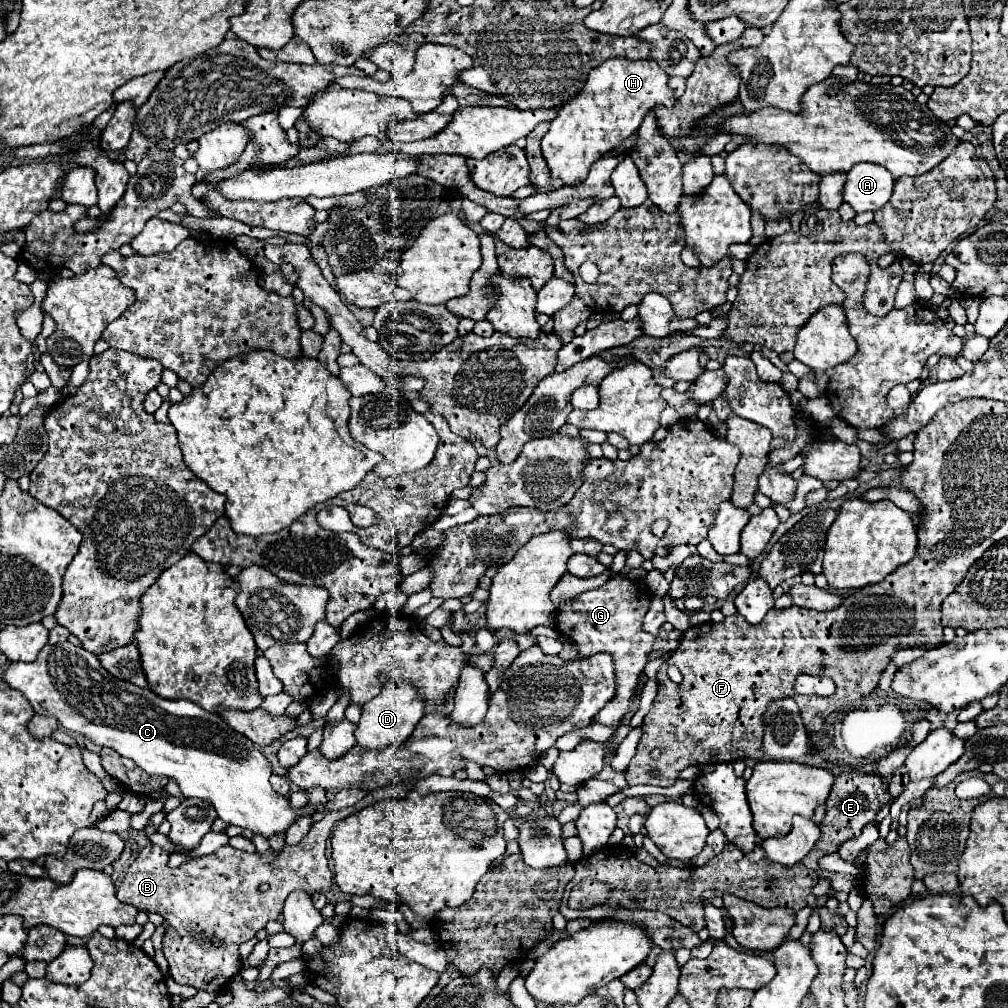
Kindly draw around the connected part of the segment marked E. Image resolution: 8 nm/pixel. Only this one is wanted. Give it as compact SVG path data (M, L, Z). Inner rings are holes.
M853 768L853 770L847 770L847 772L841 772L835 782L833 782L833 788L831 788L831 794L825 802L827 806L827 812L825 812L825 818L823 822L819 824L819 830L821 830L821 838L817 840L815 848L803 858L803 864L809 868L809 870L819 870L817 866L817 860L823 856L823 854L831 854L837 850L837 846L849 838L857 838L861 834L861 830L871 822L875 820L877 812L885 806L893 802L893 796L889 794L887 790L887 784L883 782L883 776L879 774L871 774L871 772L865 772L861 768Z

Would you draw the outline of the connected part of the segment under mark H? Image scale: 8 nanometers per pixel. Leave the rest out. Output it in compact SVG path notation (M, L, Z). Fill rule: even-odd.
M617 56L613 60L605 60L599 68L593 68L583 90L577 92L575 98L567 100L567 104L559 106L557 118L551 122L549 132L541 140L551 176L561 178L565 184L585 180L591 164L631 136L651 108L657 104L675 104L673 90L667 82L667 72L663 72L651 58L627 60Z

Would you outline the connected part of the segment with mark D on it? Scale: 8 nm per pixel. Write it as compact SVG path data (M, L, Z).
M403 680L387 682L383 686L383 692L379 696L375 696L373 700L369 700L369 704L365 704L361 710L363 710L363 714L357 724L355 738L363 750L383 750L393 744L403 744L403 740L407 740L411 736L417 722L425 714L423 702L415 694L415 686L409 682L403 682Z

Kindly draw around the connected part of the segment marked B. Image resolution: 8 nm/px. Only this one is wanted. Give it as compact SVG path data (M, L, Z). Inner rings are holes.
M398 784L379 788L375 792L371 792L363 802L355 804L353 808L347 810L337 810L337 812L329 812L321 822L313 824L309 834L295 846L285 844L281 850L267 850L263 854L259 852L243 852L237 850L233 846L223 846L217 852L209 854L209 856L201 856L201 858L191 858L187 862L183 862L179 868L169 868L167 860L169 854L165 850L161 850L155 844L145 846L139 856L135 858L135 862L129 866L119 890L117 890L117 898L121 902L133 904L139 910L149 910L149 912L157 912L161 914L169 924L169 932L165 932L163 938L163 954L169 962L169 974L175 982L179 984L189 984L197 990L207 990L207 992L221 992L217 988L223 988L225 982L235 976L231 972L237 972L237 968L241 966L239 962L239 946L251 938L255 938L257 930L265 928L265 924L271 918L277 918L283 910L283 902L285 898L295 892L295 890L303 890L309 896L317 894L317 892L329 892L331 884L333 884L333 876L329 872L329 864L325 858L325 842L331 834L333 824L339 818L347 818L349 814L353 814L359 808L365 808L367 804L373 804L375 800L386 799L402 799L405 798L408 791L413 790L413 786L409 784ZM259 884L269 884L267 892L259 892Z

